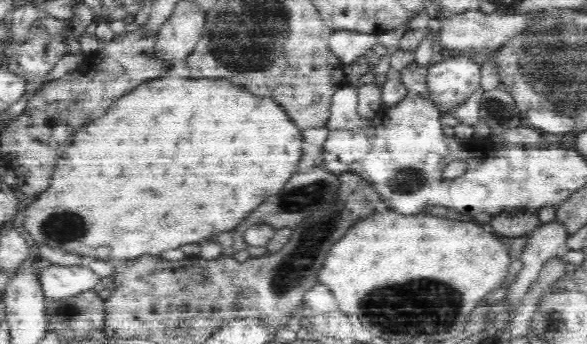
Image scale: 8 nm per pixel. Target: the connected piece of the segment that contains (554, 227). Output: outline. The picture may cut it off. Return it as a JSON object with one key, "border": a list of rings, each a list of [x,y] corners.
{"border":[[[554,217],[546,223],[539,221],[532,229],[527,245],[521,253],[522,269],[516,278],[508,281],[508,294],[513,297],[514,306],[524,297],[530,283],[536,281],[543,264],[561,253],[569,229],[565,223]]]}

